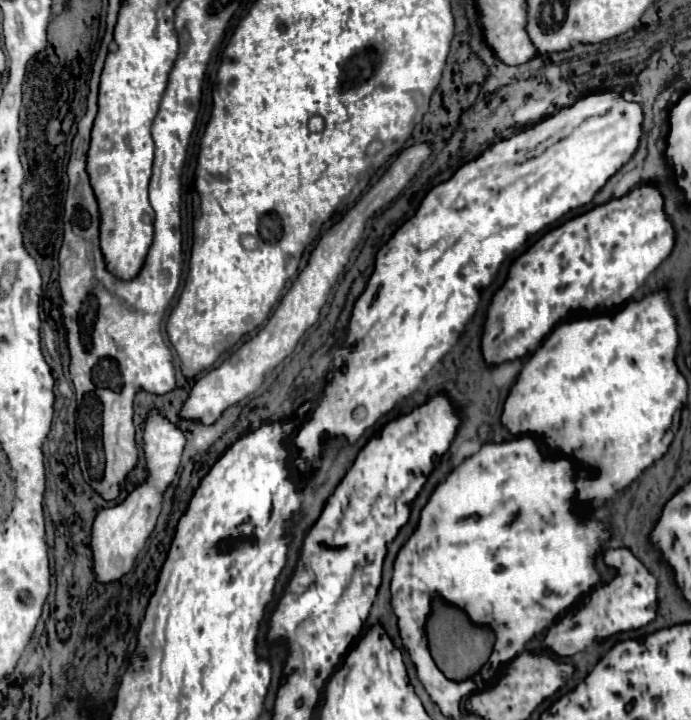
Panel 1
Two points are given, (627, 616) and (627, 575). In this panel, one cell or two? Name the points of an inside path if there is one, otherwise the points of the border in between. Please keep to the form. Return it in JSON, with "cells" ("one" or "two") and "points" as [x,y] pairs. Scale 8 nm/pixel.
{"cells":"one","points":[[615,596]]}

